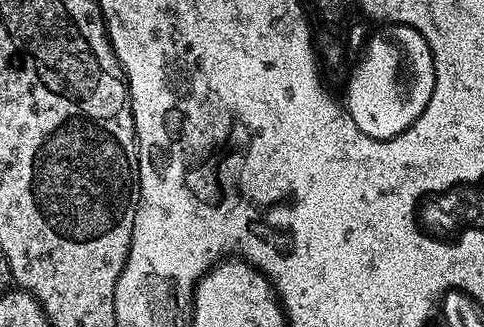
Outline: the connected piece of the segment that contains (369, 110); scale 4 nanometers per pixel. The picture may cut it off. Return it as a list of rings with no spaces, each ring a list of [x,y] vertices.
[[[388,29],[388,37],[376,37],[376,41],[368,45],[368,57],[360,61],[356,77],[352,77],[352,117],[360,121],[360,129],[364,129],[364,133],[372,133],[372,137],[380,141],[394,139],[409,129],[422,111],[426,111],[426,103],[430,103],[435,82],[434,59],[428,57],[424,41],[420,41],[412,29]]]

